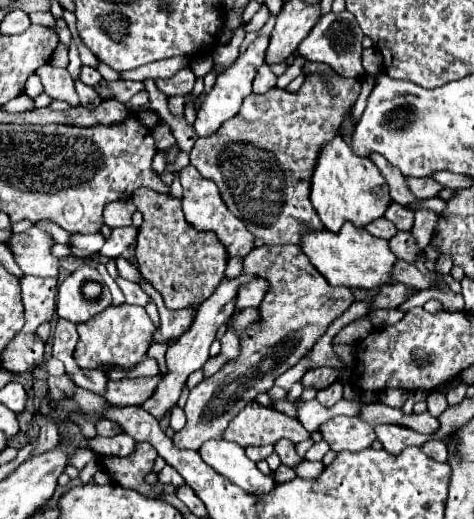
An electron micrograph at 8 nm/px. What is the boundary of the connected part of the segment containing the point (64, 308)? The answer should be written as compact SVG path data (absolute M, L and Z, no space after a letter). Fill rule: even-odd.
M81 264L73 274L69 274L57 290L57 314L73 324L87 322L95 314L103 312L103 308L111 306L111 292L105 286L101 274L91 264ZM87 282L97 282L101 286L101 294L95 300L87 300L83 296L83 286Z

